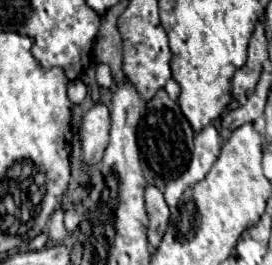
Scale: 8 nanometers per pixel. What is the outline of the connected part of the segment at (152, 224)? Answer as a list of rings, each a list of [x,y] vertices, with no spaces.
[[[149,186],[145,190],[145,208],[147,208],[147,214],[149,214],[147,238],[149,238],[149,244],[153,248],[157,248],[165,230],[167,230],[167,224],[169,224],[169,208],[167,208],[165,198],[163,198],[159,188]]]

